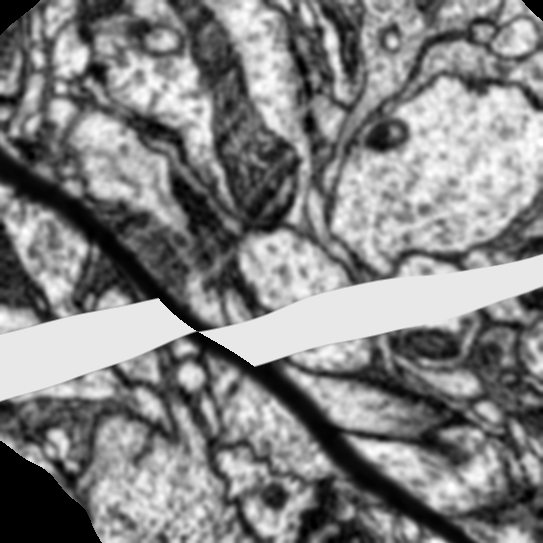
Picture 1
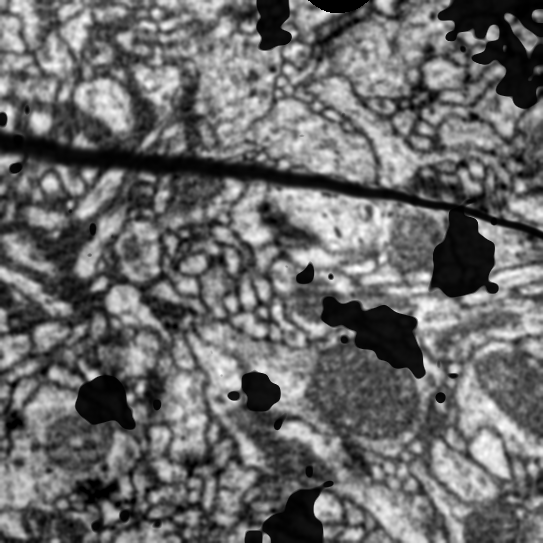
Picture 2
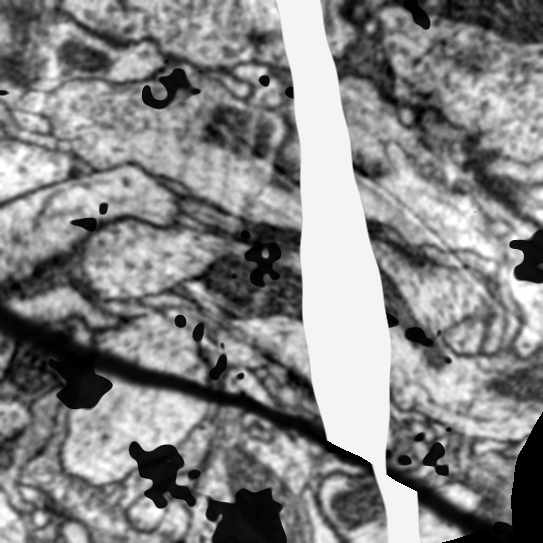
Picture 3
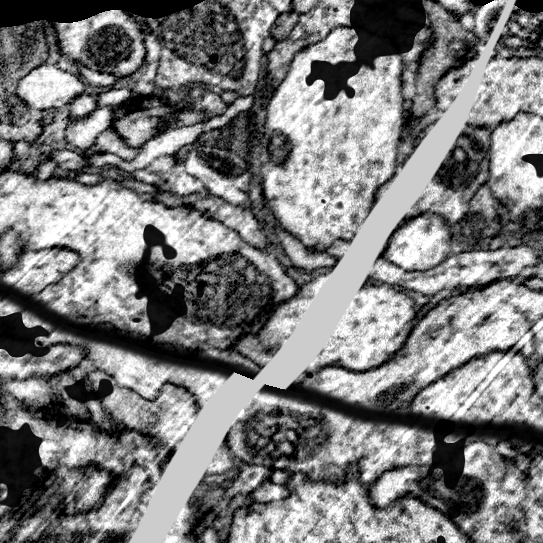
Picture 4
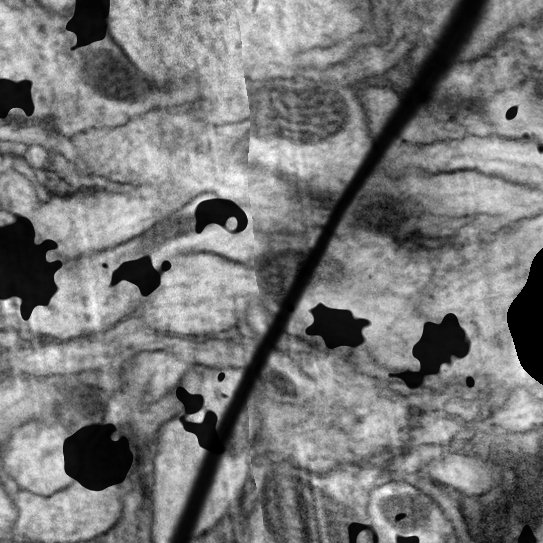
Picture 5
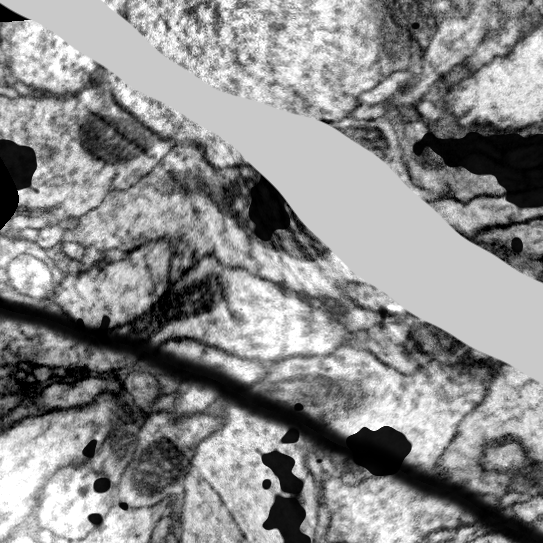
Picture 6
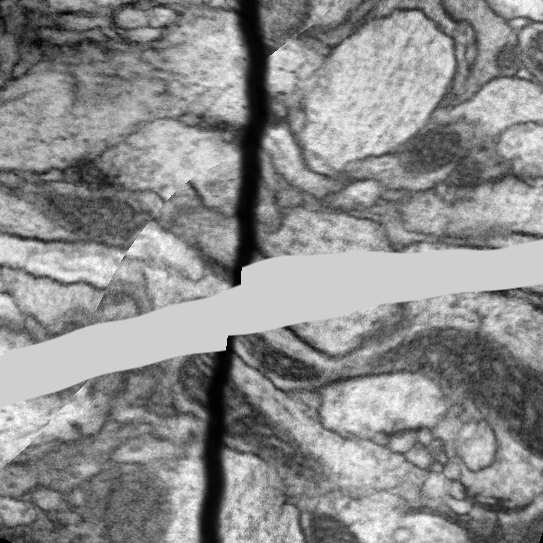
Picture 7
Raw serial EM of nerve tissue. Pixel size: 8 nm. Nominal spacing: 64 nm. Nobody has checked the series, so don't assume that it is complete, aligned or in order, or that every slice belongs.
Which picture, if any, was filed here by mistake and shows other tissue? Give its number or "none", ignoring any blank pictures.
2

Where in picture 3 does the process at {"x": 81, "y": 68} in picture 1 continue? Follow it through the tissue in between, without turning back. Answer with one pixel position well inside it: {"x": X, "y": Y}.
{"x": 534, "y": 295}

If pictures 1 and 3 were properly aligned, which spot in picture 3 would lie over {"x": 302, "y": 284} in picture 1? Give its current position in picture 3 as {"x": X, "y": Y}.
{"x": 156, "y": 258}

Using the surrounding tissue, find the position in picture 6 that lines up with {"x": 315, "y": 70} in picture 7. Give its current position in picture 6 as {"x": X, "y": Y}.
{"x": 316, "y": 520}

